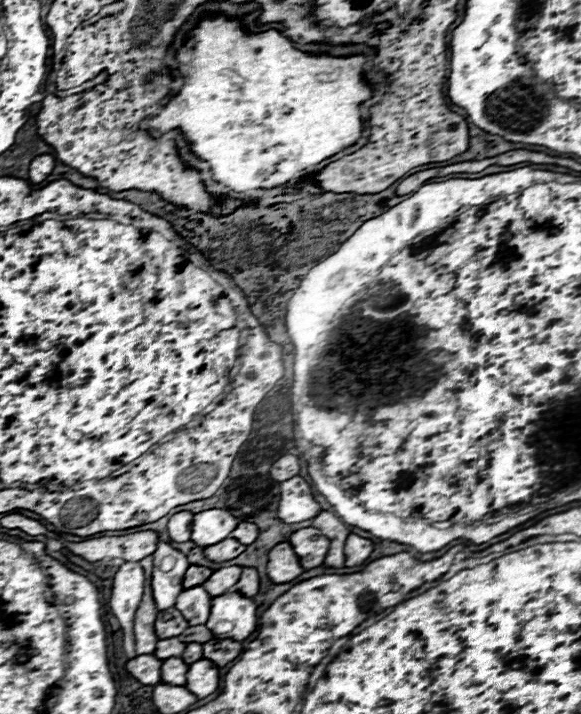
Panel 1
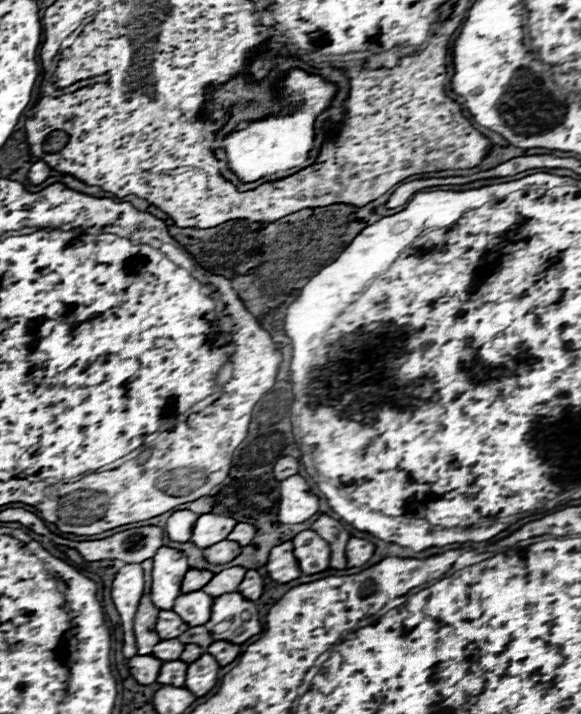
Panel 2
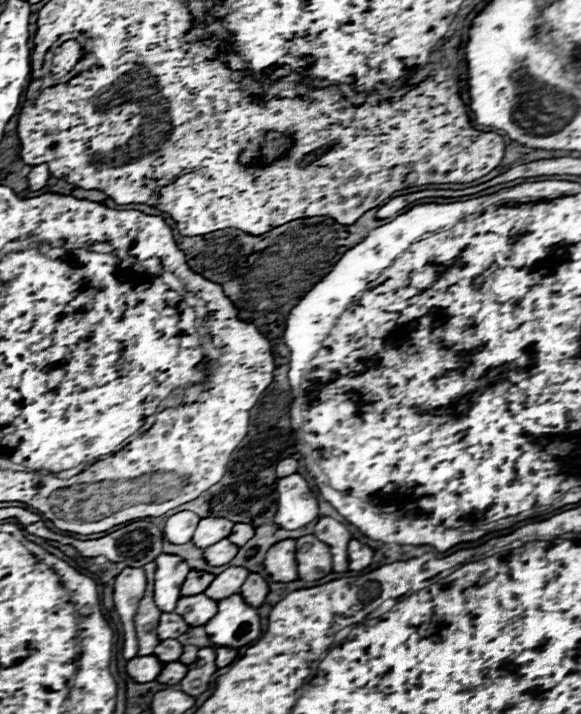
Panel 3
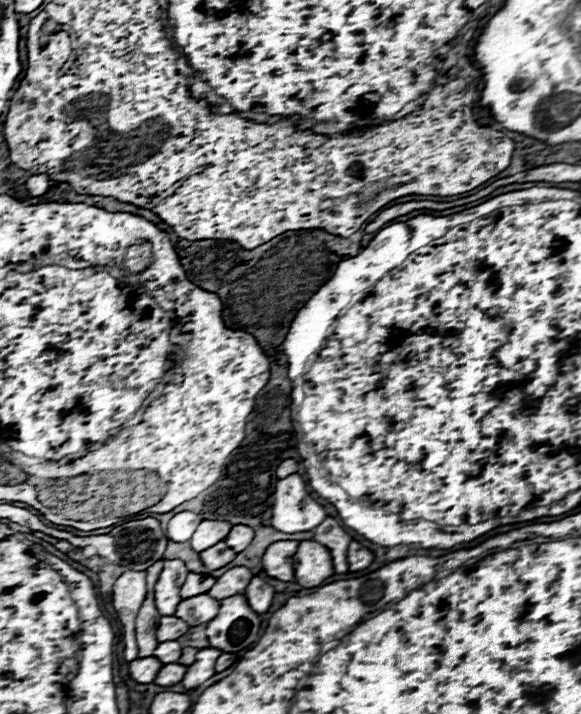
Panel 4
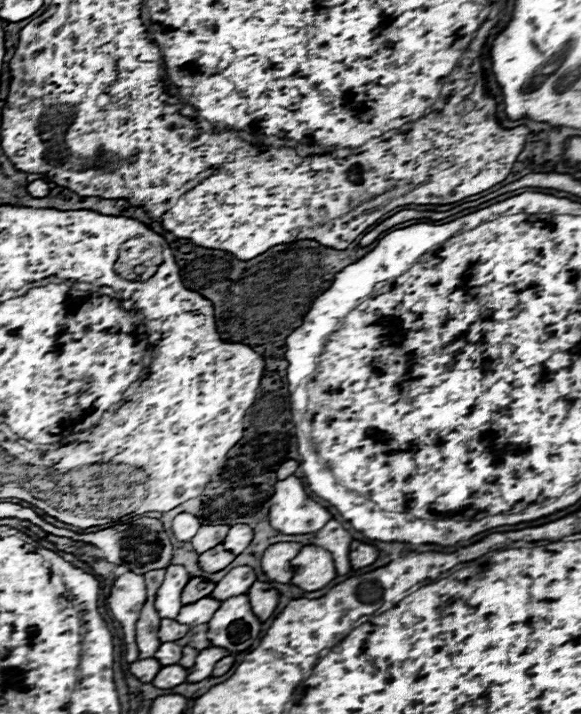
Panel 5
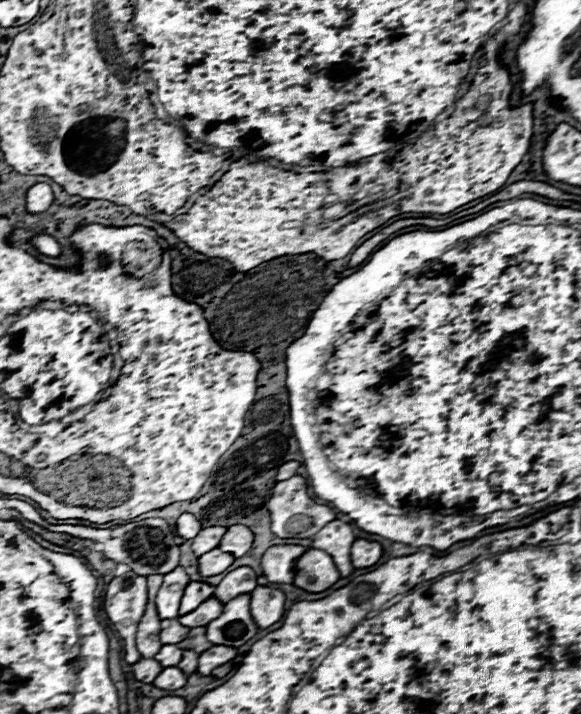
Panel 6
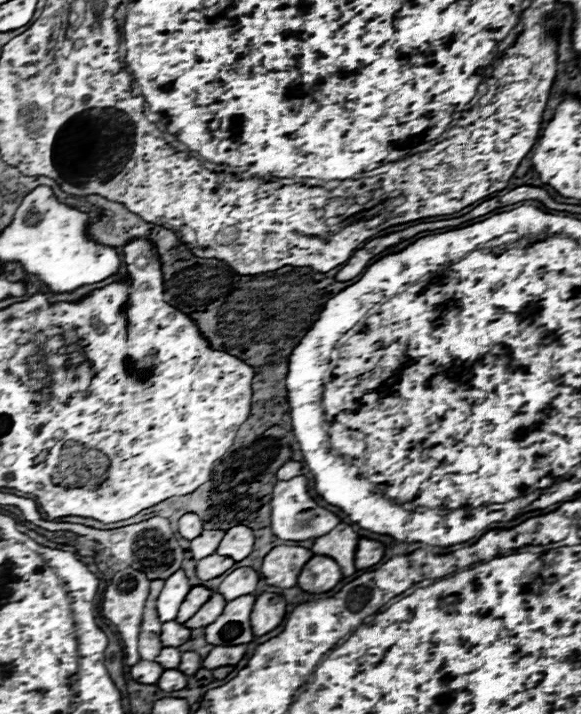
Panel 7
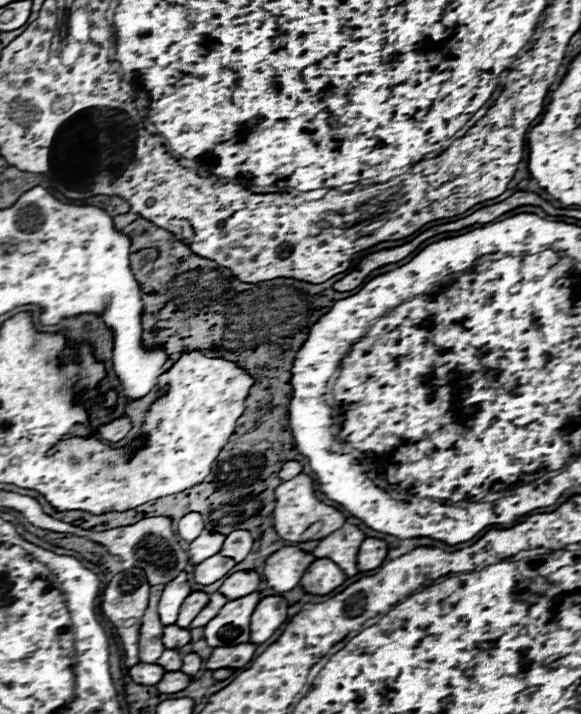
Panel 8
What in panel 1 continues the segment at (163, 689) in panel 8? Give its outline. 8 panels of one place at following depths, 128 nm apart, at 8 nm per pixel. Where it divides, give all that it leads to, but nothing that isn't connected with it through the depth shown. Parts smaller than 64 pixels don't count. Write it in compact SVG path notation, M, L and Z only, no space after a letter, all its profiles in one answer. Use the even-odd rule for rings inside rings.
M182 658L162 660L162 682L164 684L184 686L186 684L186 672L188 672L188 664Z

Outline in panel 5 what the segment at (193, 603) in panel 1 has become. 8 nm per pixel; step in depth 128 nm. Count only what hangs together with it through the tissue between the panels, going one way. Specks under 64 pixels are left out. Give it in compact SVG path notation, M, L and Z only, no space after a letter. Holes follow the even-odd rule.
M206 596L204 600L198 600L194 604L188 604L188 606L182 606L180 608L180 614L176 616L176 620L180 624L188 624L188 626L198 626L198 624L206 624L214 612L220 608L220 602Z

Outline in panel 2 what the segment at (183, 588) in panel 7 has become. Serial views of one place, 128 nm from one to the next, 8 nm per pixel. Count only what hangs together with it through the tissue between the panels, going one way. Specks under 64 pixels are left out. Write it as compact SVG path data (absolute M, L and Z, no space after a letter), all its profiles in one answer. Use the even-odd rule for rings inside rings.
M162 546L152 560L154 560L152 568L154 606L160 610L170 610L174 606L174 600L180 596L180 584L190 566L182 552L168 546Z

